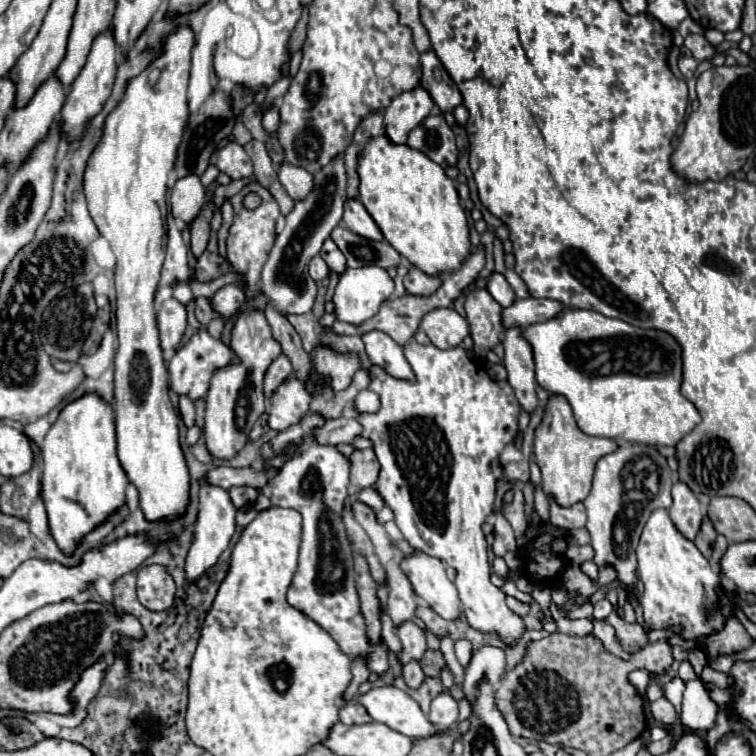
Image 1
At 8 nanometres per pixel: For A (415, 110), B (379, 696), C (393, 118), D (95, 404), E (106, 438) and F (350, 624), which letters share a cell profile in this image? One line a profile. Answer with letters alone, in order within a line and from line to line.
A C
B
D E
F

